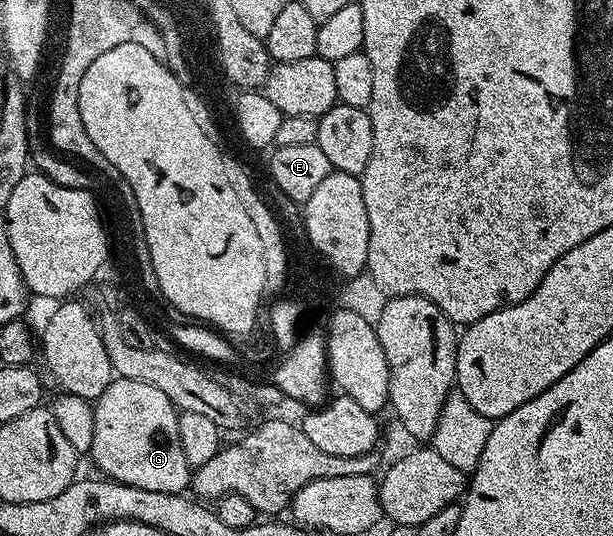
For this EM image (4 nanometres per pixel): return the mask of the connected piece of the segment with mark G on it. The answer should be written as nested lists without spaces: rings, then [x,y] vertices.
[[[115,378],[114,382],[108,385],[108,389],[104,389],[102,396],[94,403],[96,433],[92,433],[92,445],[88,452],[89,458],[94,458],[95,465],[102,470],[99,472],[107,479],[114,479],[118,483],[123,483],[124,485],[135,487],[136,489],[148,489],[152,493],[172,493],[173,495],[181,495],[191,486],[192,468],[188,457],[184,457],[184,445],[180,445],[179,414],[178,408],[174,406],[172,401],[168,401],[168,397],[164,397],[164,393],[160,393],[160,389],[156,389],[156,385],[144,385],[144,381],[128,381],[127,379]]]

